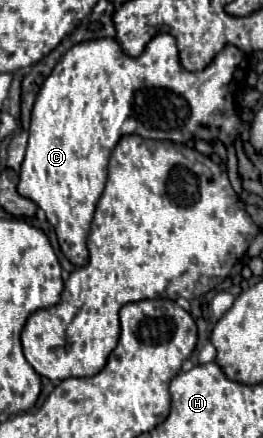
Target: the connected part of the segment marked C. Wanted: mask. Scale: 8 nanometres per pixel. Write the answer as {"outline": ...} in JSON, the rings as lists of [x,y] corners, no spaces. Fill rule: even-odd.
{"outline":[[[157,34],[137,58],[123,54],[113,38],[87,40],[75,44],[65,52],[37,94],[31,112],[27,154],[21,164],[21,180],[17,190],[21,196],[31,198],[41,210],[45,210],[47,220],[57,232],[61,252],[73,266],[87,264],[89,252],[85,242],[89,226],[99,196],[105,188],[109,156],[119,138],[125,134],[139,134],[143,138],[171,142],[189,142],[189,138],[203,138],[209,142],[221,140],[225,146],[233,144],[245,126],[237,116],[235,96],[231,98],[229,86],[231,82],[243,80],[245,72],[247,56],[233,44],[227,44],[205,70],[187,72],[179,62],[177,44],[171,34]]]}

